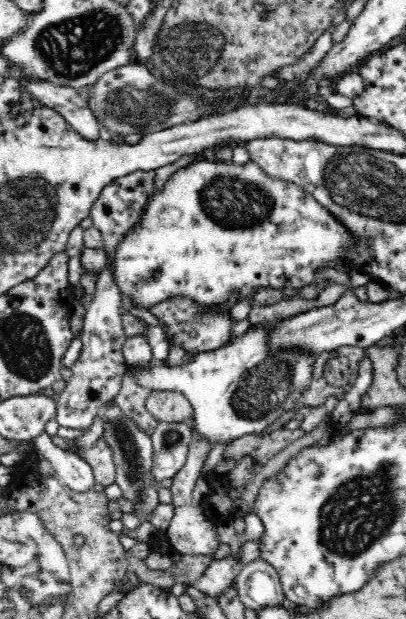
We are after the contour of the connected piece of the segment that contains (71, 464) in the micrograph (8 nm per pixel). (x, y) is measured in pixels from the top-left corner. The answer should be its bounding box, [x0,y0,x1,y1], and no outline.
[34,431,97,492]

